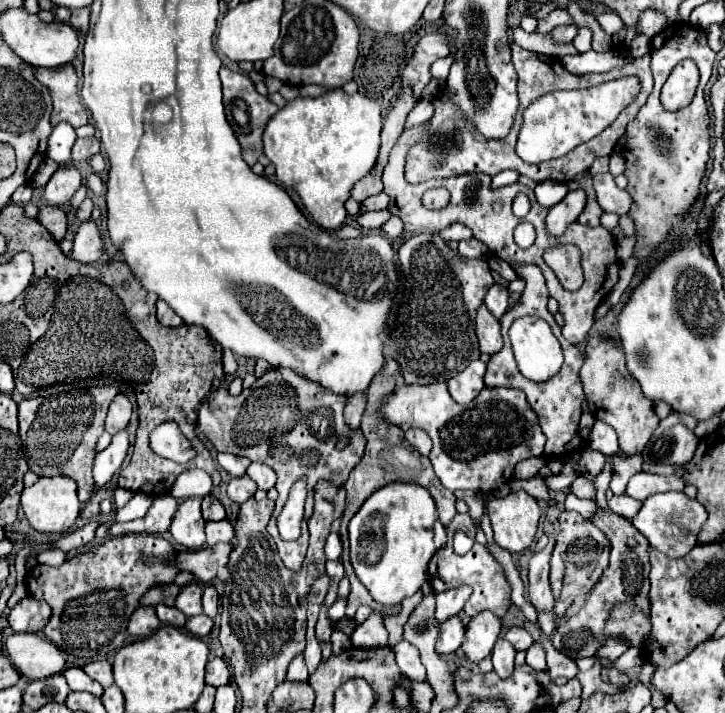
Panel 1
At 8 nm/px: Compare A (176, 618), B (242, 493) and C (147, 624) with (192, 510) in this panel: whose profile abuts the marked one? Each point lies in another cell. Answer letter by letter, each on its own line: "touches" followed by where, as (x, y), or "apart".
A: apart
B: apart
C: apart

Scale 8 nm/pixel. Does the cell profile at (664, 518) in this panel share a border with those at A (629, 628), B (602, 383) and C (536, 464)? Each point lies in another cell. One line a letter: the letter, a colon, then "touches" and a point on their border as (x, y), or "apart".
A: touches (640, 533)
B: apart
C: apart

